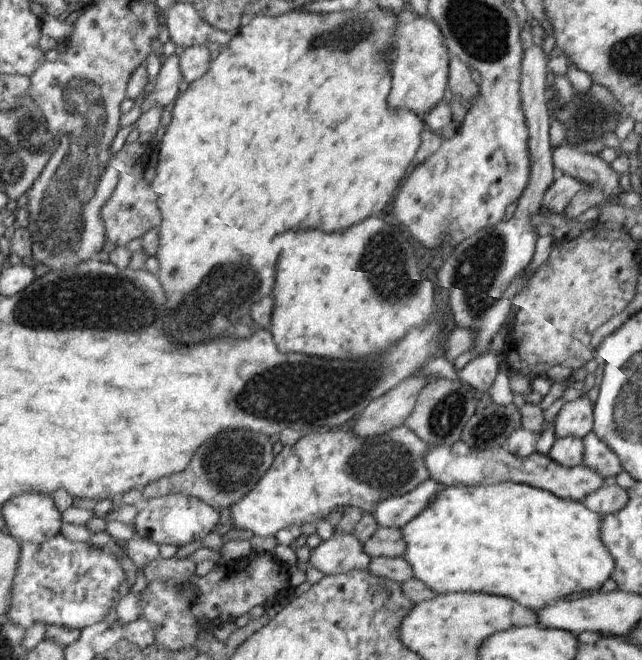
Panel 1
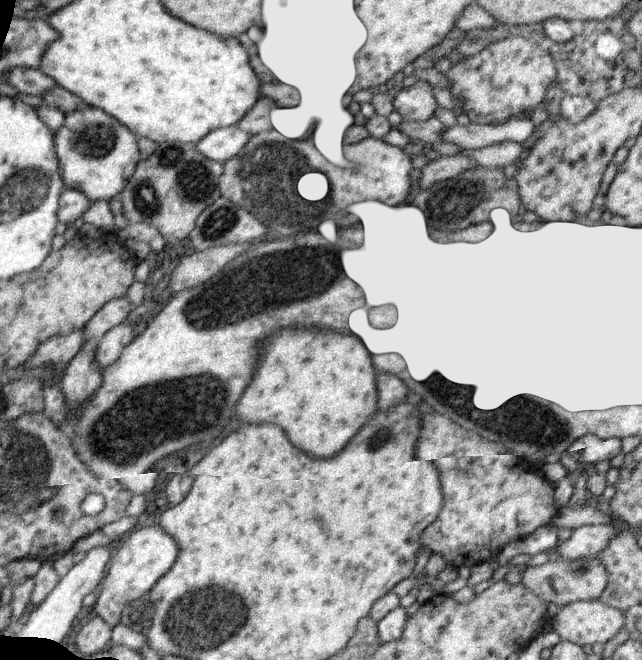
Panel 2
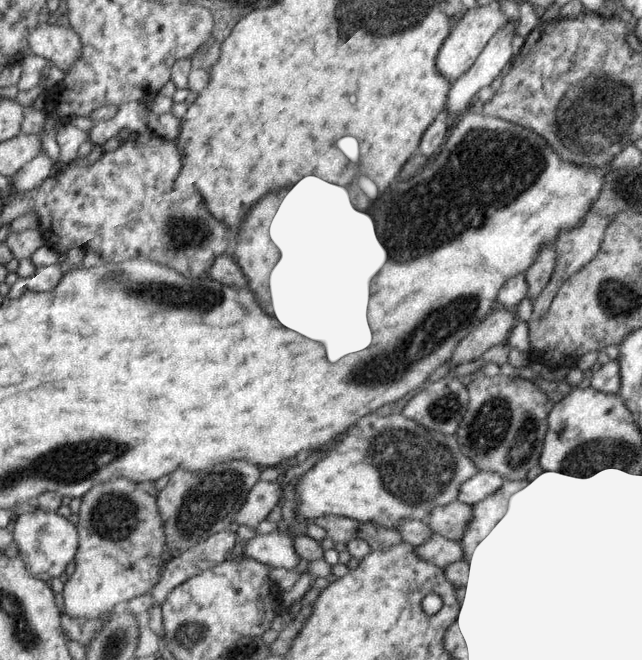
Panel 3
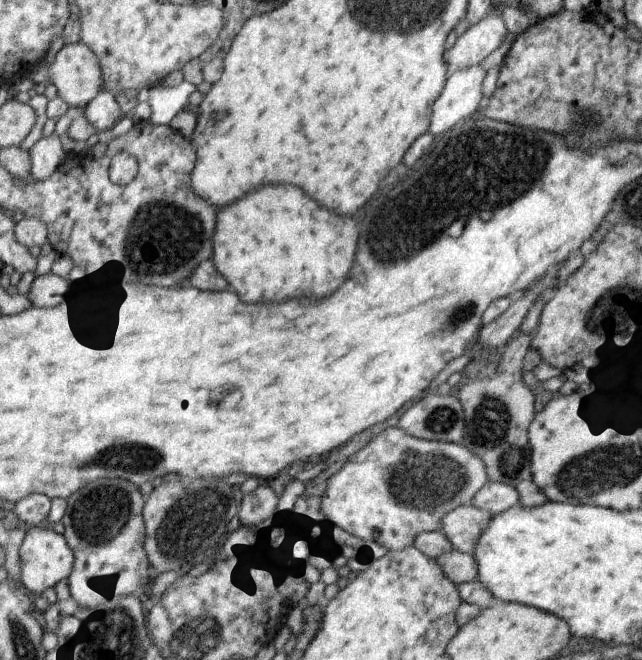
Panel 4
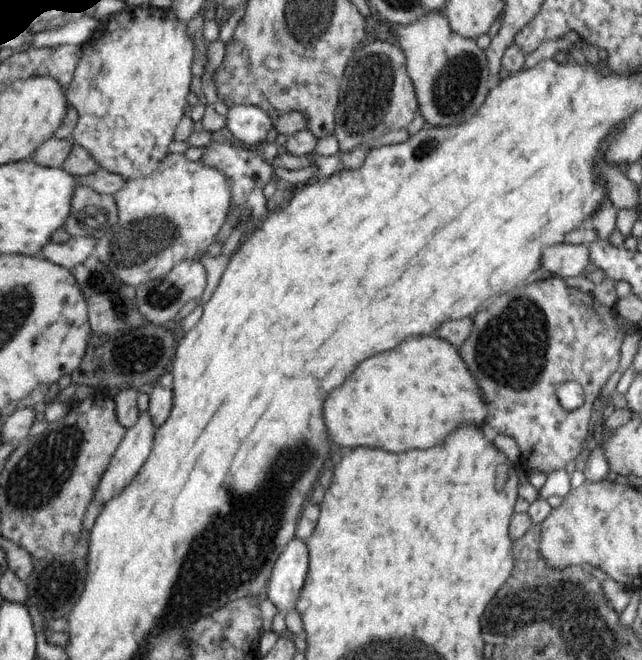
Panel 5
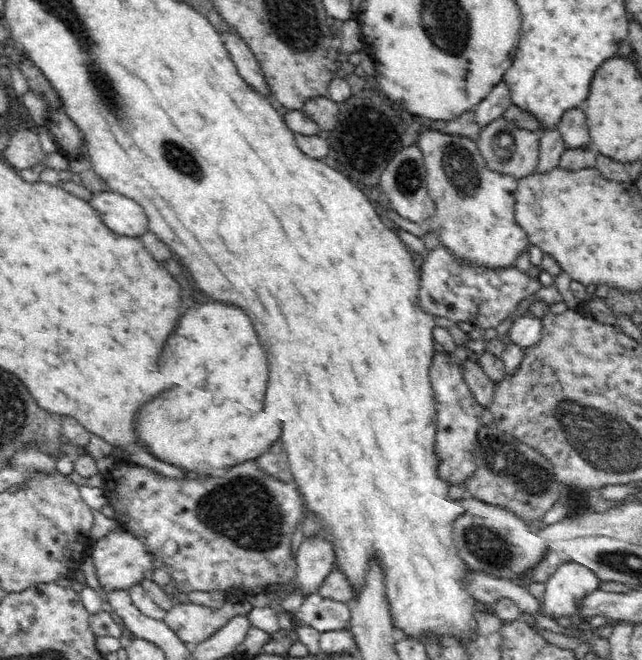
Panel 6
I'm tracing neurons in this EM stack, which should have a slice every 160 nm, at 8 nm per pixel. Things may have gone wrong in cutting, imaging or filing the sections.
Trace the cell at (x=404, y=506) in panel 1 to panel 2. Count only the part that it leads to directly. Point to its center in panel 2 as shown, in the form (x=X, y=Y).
(x=220, y=144)

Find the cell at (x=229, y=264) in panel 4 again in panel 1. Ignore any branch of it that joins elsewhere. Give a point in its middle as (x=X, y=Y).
(x=338, y=299)

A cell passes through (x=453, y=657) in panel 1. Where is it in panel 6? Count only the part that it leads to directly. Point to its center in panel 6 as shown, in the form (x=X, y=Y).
(x=619, y=108)

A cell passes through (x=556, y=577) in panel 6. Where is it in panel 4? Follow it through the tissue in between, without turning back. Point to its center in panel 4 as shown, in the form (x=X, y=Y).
(x=46, y=558)

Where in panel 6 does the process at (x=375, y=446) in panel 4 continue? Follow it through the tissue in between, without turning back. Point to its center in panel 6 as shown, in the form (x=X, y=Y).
(x=475, y=217)

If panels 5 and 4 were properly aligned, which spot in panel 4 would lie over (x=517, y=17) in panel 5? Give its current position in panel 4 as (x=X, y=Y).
(x=17, y=539)

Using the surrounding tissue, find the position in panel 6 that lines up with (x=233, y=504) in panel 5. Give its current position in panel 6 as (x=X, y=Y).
(x=184, y=178)

